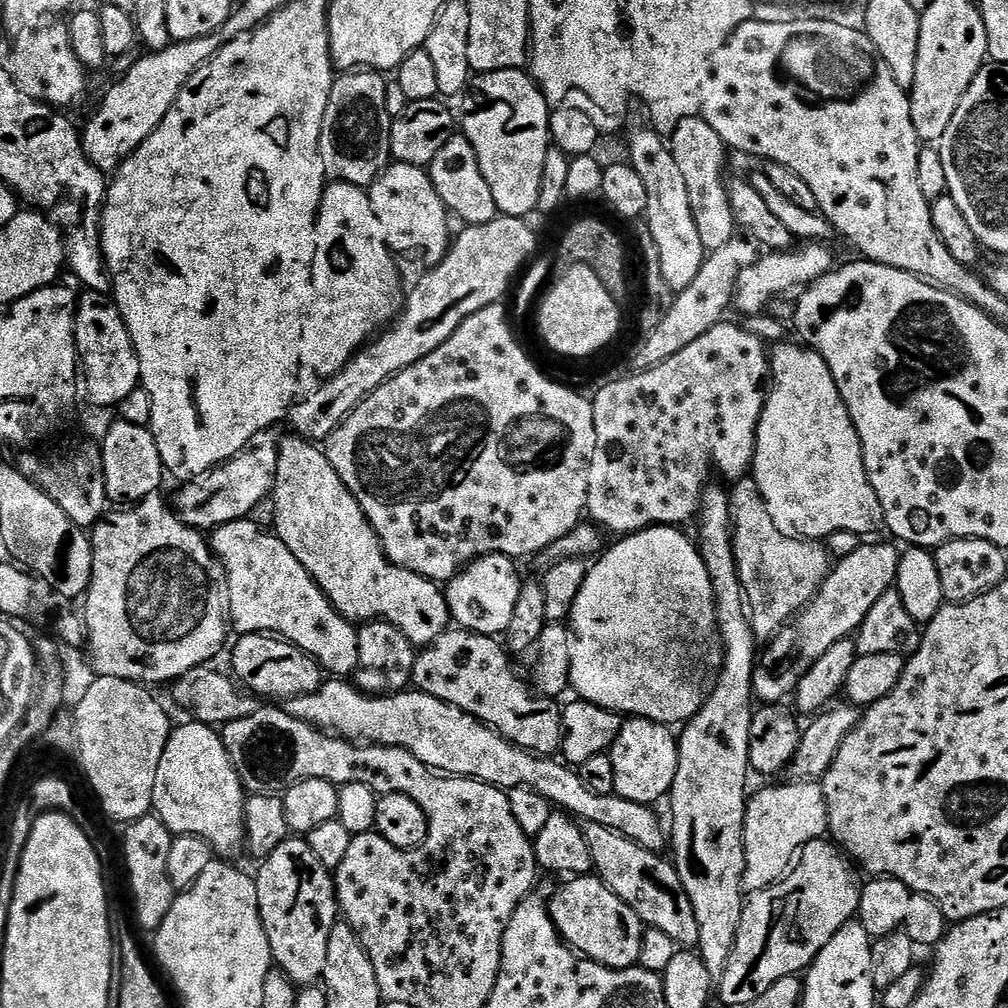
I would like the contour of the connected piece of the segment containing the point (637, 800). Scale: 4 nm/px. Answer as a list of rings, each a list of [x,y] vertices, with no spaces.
[[[628,718],[621,723],[620,733],[610,749],[612,756],[612,784],[615,795],[626,798],[635,804],[655,805],[655,800],[660,800],[669,795],[674,782],[674,774],[678,770],[678,736],[669,725],[659,724],[653,720]]]

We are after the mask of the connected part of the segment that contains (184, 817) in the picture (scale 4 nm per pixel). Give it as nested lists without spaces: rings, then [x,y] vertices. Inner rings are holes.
[[[188,722],[192,724],[184,724],[173,727],[172,732],[168,736],[168,745],[166,750],[162,754],[162,762],[158,762],[158,774],[156,775],[156,781],[154,782],[154,794],[152,795],[152,806],[155,815],[159,816],[163,824],[172,831],[173,836],[197,836],[202,838],[212,847],[213,853],[220,858],[236,858],[241,851],[242,853],[246,848],[246,821],[244,819],[244,810],[246,803],[246,789],[244,783],[240,780],[240,774],[236,769],[234,762],[226,746],[224,745],[224,737],[213,725],[202,724],[199,722]]]

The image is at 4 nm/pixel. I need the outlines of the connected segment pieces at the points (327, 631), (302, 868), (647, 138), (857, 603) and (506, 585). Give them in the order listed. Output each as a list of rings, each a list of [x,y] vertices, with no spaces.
[[[249,518],[226,522],[210,536],[212,552],[220,559],[228,579],[231,627],[240,634],[258,632],[288,640],[313,656],[325,673],[336,678],[351,677],[360,667],[357,625],[337,612],[288,547],[254,521]]]
[[[289,838],[271,854],[263,857],[260,873],[254,879],[258,890],[258,906],[262,926],[272,947],[273,961],[279,971],[286,973],[297,986],[312,986],[323,977],[326,970],[326,954],[330,946],[330,934],[338,922],[336,903],[336,881],[333,873],[322,862],[318,862],[314,850],[310,850],[307,839]]]
[[[651,127],[640,128],[629,138],[628,156],[632,168],[638,170],[646,186],[646,226],[652,235],[651,247],[658,250],[660,279],[669,289],[673,288],[673,293],[683,292],[697,277],[706,257],[702,237],[698,234],[698,222],[694,220],[694,210],[690,206],[686,177],[678,162],[674,162],[669,141]]]
[[[872,542],[861,544],[848,558],[837,561],[807,608],[776,634],[768,646],[768,653],[759,657],[752,690],[761,705],[787,701],[786,698],[795,693],[801,678],[814,662],[822,658],[835,642],[845,640],[859,631],[861,622],[874,608],[874,603],[895,585],[901,557],[899,550],[890,544],[868,543]]]
[[[490,554],[472,561],[463,572],[447,581],[446,595],[448,608],[452,611],[452,620],[461,629],[477,632],[479,636],[499,637],[507,633],[510,617],[514,614],[514,605],[520,597],[522,577],[516,569],[517,561],[510,556]]]

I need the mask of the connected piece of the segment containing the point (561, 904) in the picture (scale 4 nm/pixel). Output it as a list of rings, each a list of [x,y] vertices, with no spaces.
[[[573,877],[549,899],[549,912],[560,936],[573,951],[612,969],[635,967],[644,945],[645,925],[634,910],[605,886],[600,877]]]

